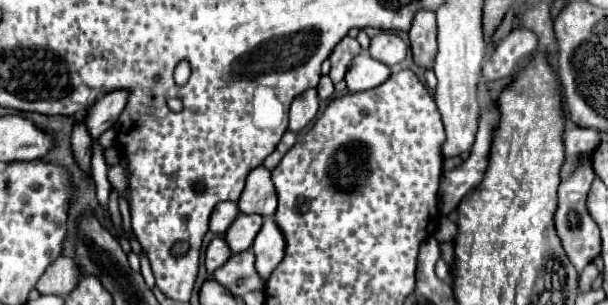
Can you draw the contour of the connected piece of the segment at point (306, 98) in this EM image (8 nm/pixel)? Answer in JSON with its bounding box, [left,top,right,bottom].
[288,88,320,132]

